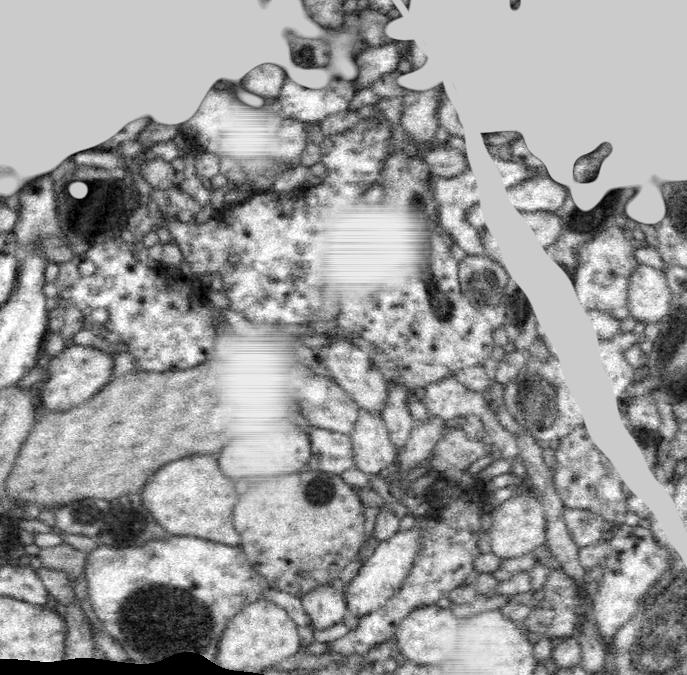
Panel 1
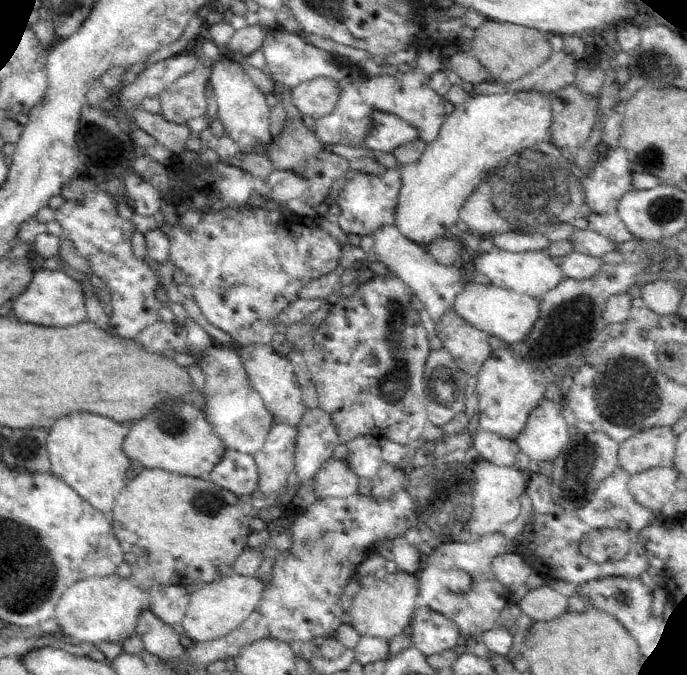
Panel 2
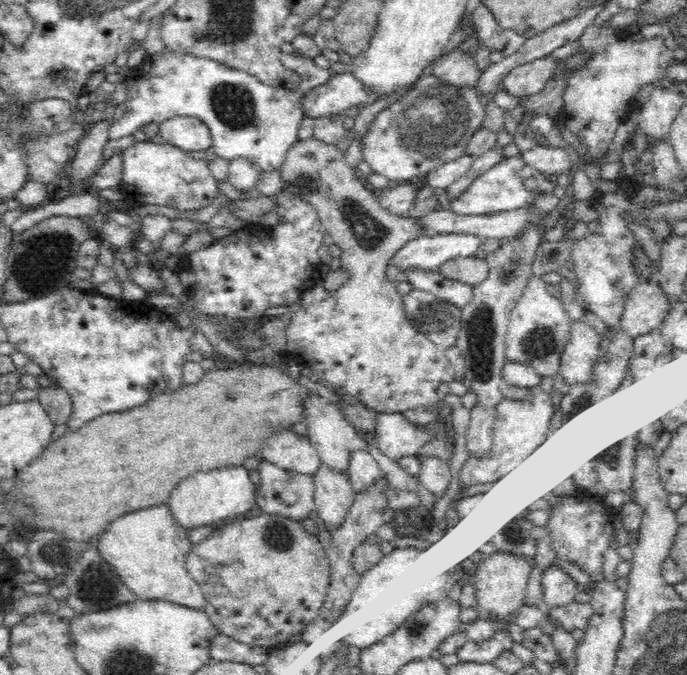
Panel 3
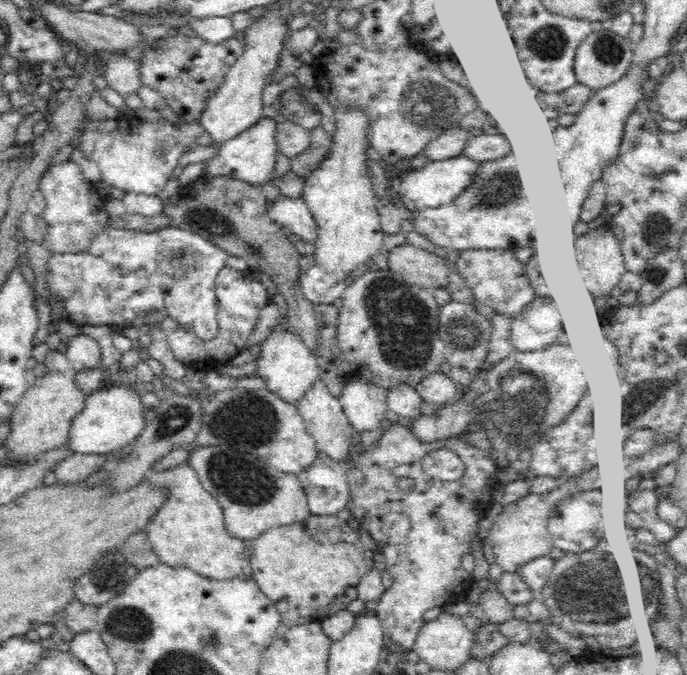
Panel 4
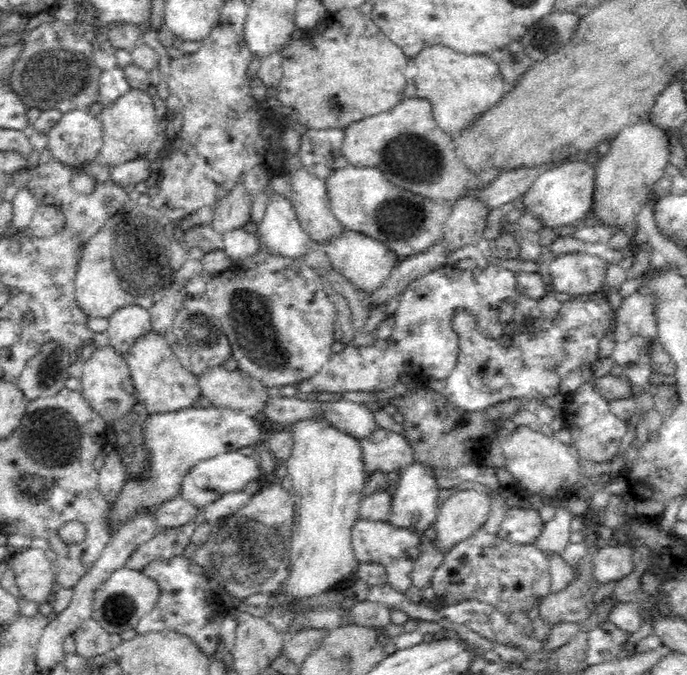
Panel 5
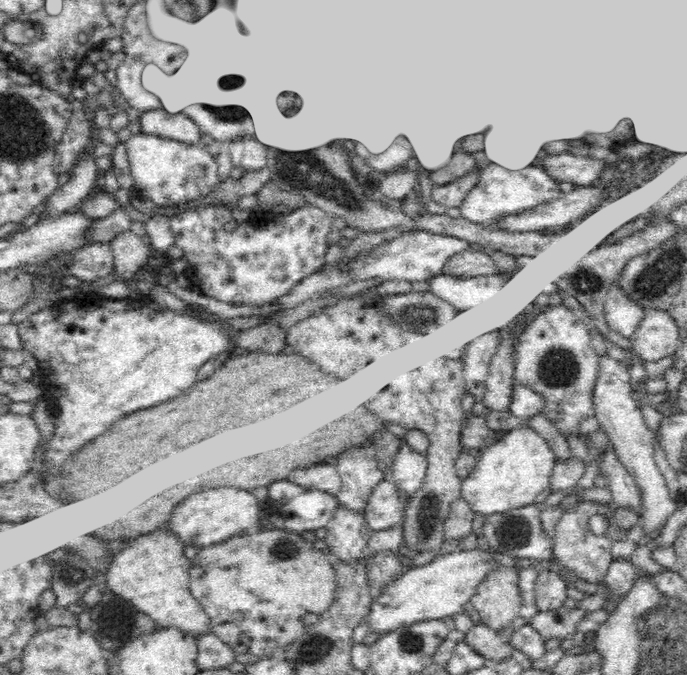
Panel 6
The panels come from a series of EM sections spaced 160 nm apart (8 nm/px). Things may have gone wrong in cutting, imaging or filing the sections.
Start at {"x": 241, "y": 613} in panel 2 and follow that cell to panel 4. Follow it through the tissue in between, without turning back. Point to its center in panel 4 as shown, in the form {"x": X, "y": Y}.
{"x": 353, "y": 659}

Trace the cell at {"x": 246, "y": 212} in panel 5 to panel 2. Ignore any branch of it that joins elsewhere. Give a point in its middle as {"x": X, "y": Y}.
{"x": 336, "y": 479}

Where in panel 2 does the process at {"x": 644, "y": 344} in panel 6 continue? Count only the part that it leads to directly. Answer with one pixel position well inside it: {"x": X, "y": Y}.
{"x": 654, "y": 447}

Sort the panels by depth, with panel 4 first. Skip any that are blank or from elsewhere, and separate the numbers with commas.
4, 5, 2, 1, 3, 6

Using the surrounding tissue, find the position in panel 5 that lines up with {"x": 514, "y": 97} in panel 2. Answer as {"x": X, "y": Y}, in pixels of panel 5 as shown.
{"x": 313, "y": 616}

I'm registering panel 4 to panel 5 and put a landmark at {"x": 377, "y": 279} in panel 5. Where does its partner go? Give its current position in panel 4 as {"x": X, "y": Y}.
{"x": 280, "y": 363}

